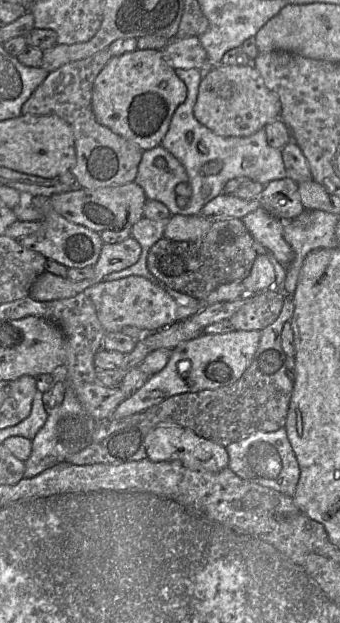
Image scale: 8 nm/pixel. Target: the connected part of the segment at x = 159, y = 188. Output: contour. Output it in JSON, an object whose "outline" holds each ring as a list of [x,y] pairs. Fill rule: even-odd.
{"outline":[[[162,145],[142,151],[134,182],[143,189],[147,199],[163,203],[171,215],[196,215],[207,203],[206,195],[209,195],[210,187],[203,186],[201,189],[203,199],[198,199],[196,193],[195,196],[190,196],[185,207],[180,208],[177,205],[175,187],[188,180],[189,177],[183,165]],[[158,157],[165,159],[167,166],[171,169],[170,172],[166,172],[166,168],[164,170],[155,165],[155,159]]]}

